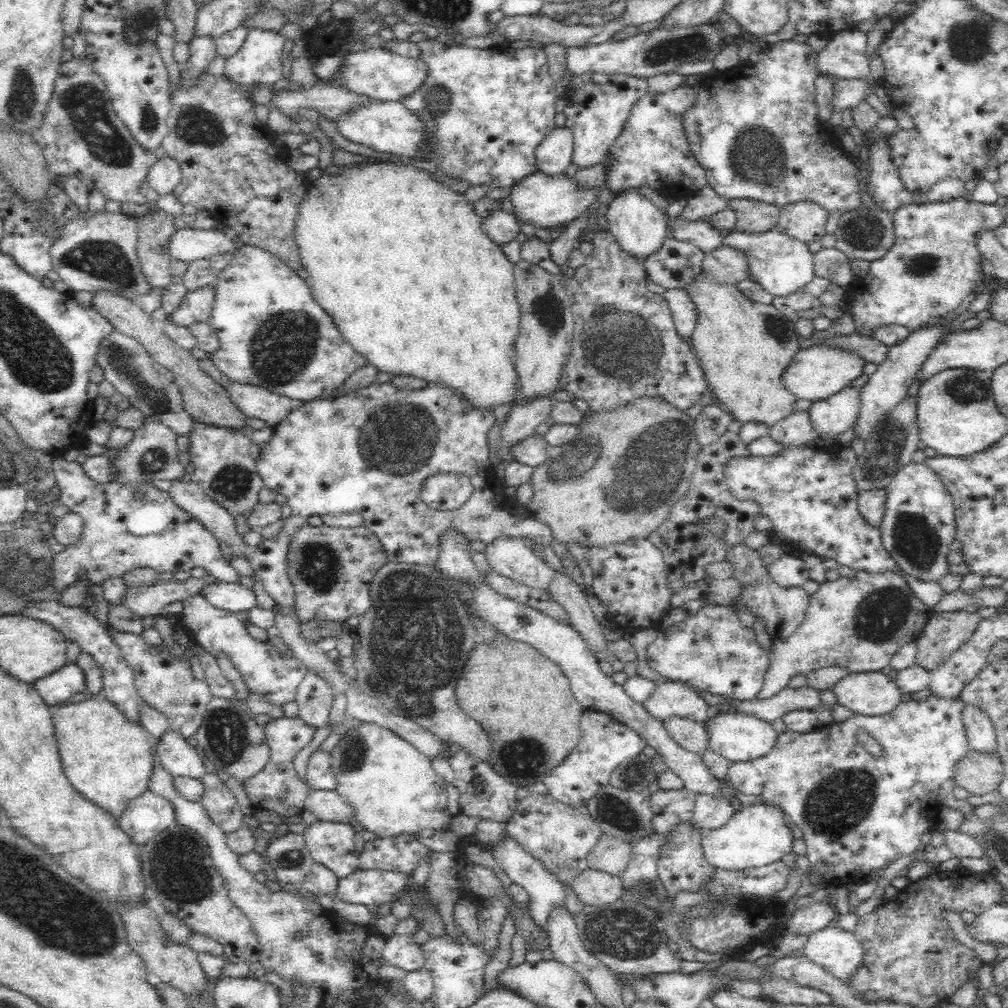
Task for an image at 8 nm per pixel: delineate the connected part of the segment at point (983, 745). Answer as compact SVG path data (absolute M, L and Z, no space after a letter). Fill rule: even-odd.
M964 703L961 710L961 721L967 734L969 747L984 753L996 751L995 730L991 718L982 707Z

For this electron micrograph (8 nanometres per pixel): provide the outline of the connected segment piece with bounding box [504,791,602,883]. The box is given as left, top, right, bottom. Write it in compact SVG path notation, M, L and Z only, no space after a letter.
M530 791L526 795L512 819L504 824L504 828L523 850L544 862L545 868L548 868L561 883L572 882L578 874L589 868L586 857L602 836L600 827L586 807L573 808L555 800L548 793L539 794L536 791Z

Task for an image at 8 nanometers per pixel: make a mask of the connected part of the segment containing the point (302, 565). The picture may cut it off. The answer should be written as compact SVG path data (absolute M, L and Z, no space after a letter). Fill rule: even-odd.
M306 523L291 532L285 561L286 574L296 593L296 615L300 622L312 619L344 622L350 616L361 617L370 611L370 586L389 558L382 541L364 525L335 527Z

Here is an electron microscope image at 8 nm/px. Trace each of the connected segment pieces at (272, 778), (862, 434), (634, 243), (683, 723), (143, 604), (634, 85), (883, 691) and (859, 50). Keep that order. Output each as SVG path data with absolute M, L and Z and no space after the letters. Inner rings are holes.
M299 716L279 717L270 720L263 727L265 743L269 746L270 758L266 766L242 782L242 786L248 796L253 808L262 808L264 811L274 811L280 816L290 818L300 815L304 811L304 804L307 794L311 788L308 783L304 783L294 770L294 756L312 742L314 734L318 732L318 727L310 726Z
M944 320L930 328L912 331L912 335L901 344L889 348L885 362L878 365L876 372L869 377L869 381L859 389L861 393L861 410L856 426L853 427L856 438L866 440L871 435L874 423L888 411L894 409L906 396L910 385L915 382L917 375L922 371L928 358L934 350L949 336L954 333L952 322Z
M638 189L614 194L605 216L608 221L608 230L616 237L620 248L638 262L644 263L646 258L656 254L669 237L667 233L668 215L662 213L648 198L641 196Z
M676 715L662 721L670 737L682 748L698 753L700 756L708 749L708 735L705 724Z
M206 574L202 578L189 577L184 581L177 581L172 578L171 580L156 582L150 586L129 587L125 605L141 618L148 615L158 616L168 604L200 595L200 590L204 586L210 586L217 581L218 578Z
M598 71L570 75L564 97L568 105L563 112L566 114L565 128L573 134L572 162L576 168L596 164L607 156L608 149L624 130L634 103L648 94L648 88L645 76Z
M880 671L848 673L832 690L838 703L866 716L888 714L902 702L897 682Z
M855 28L840 30L836 34L828 37L826 46L818 52L818 68L824 76L837 76L839 79L864 77L872 79L869 62L870 59L864 53L866 51L866 33Z

